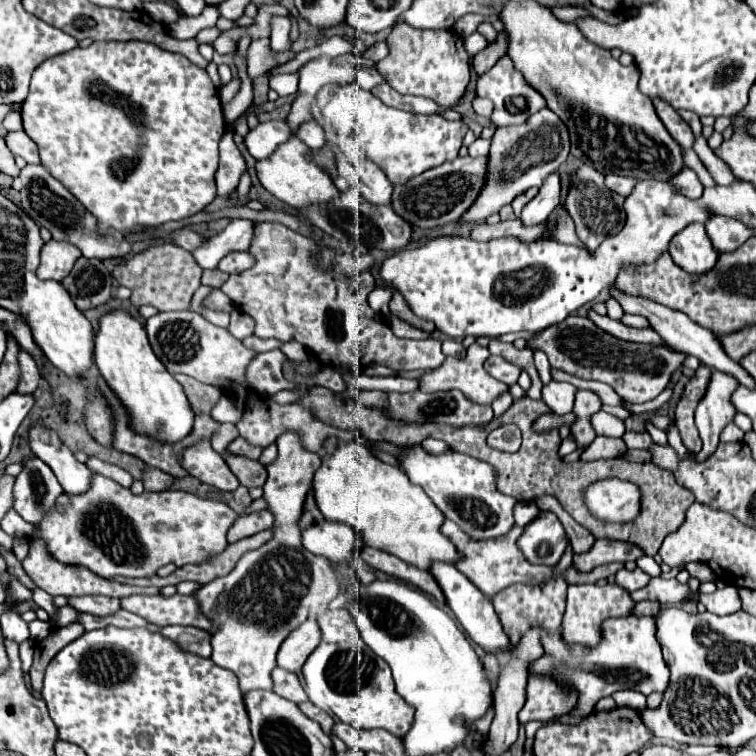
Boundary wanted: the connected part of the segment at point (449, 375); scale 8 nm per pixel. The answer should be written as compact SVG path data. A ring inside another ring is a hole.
M476 343L468 347L468 355L466 355L464 359L446 357L446 361L444 361L440 367L436 367L436 369L432 369L432 371L428 371L428 373L424 373L424 375L418 377L420 391L422 391L422 393L438 393L438 391L452 391L452 389L458 389L458 391L462 391L462 393L466 395L466 399L472 401L472 403L478 403L478 405L492 405L492 403L502 395L502 383L496 381L496 379L492 379L492 377L484 371L484 367L482 367L484 357L486 357L486 349L480 347L480 345L476 345Z

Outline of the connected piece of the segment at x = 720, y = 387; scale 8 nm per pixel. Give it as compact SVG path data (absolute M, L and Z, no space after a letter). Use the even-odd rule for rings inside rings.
M712 371L712 379L704 399L696 409L696 427L704 443L702 451L696 453L696 461L706 461L718 447L724 427L734 419L734 403L730 403L732 393L738 389L738 381L726 373Z

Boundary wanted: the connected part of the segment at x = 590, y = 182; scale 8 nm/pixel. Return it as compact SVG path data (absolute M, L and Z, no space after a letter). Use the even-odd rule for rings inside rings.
M582 165L570 177L572 177L572 187L570 187L570 193L568 193L564 203L568 207L568 213L574 221L574 225L576 225L578 239L582 239L582 243L588 249L596 249L606 237L612 237L622 229L624 219L626 219L624 209L622 209L624 197L618 195L618 193L608 191L604 187L604 175L600 171L596 171L594 167L590 167L590 165Z

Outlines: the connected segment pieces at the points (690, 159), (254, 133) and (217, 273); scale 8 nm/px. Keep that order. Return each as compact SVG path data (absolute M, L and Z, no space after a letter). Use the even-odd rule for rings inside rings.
M682 149L682 153L684 153L684 163L686 163L690 169L696 171L696 175L698 175L700 181L702 181L702 185L704 185L704 187L714 185L714 179L712 179L710 173L706 171L706 167L704 167L702 161L698 159L698 155L696 155L692 149Z
M274 119L258 123L256 129L250 129L244 137L244 143L254 159L268 159L282 143L292 137L288 119Z
M210 269L210 271L204 271L202 275L202 285L212 285L212 287L220 287L224 281L228 279L228 275L220 269Z

